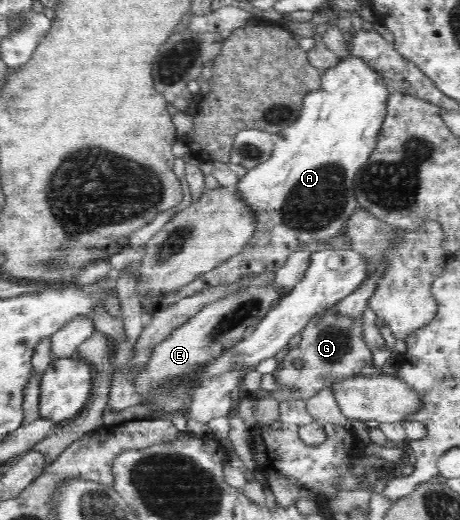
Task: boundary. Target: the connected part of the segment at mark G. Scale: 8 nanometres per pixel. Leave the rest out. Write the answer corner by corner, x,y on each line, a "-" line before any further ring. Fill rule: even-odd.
333,306
316,313
310,323
300,331
288,354
284,356
282,369
273,377
279,388
271,393
279,402
310,399
320,389
329,388
337,381
359,376
364,367
373,365
373,355
369,345
363,339
363,321
361,317
346,317
333,310
-
301,359
303,368
296,370
292,361

